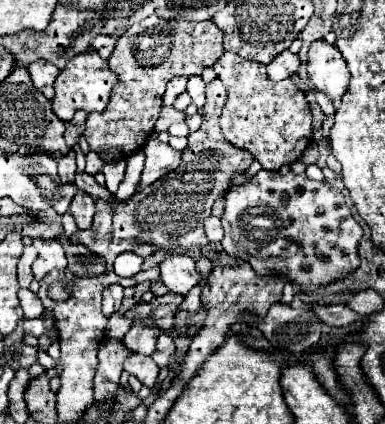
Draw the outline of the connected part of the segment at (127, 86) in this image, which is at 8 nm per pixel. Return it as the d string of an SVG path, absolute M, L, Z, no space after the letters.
M149 16L143 22L131 26L119 38L117 48L109 58L109 68L119 76L119 84L113 88L113 96L105 112L87 116L83 134L89 142L89 148L95 150L105 162L125 160L135 150L143 148L159 118L165 84L179 74L201 74L201 70L205 66L213 66L223 52L223 32L213 20L183 22Z

